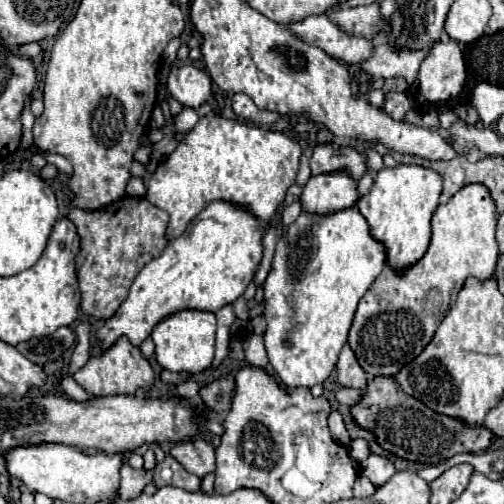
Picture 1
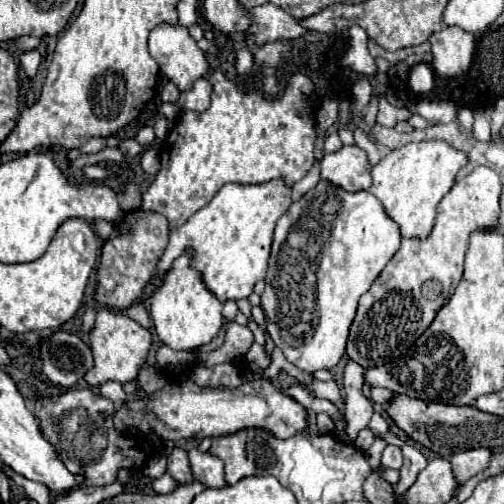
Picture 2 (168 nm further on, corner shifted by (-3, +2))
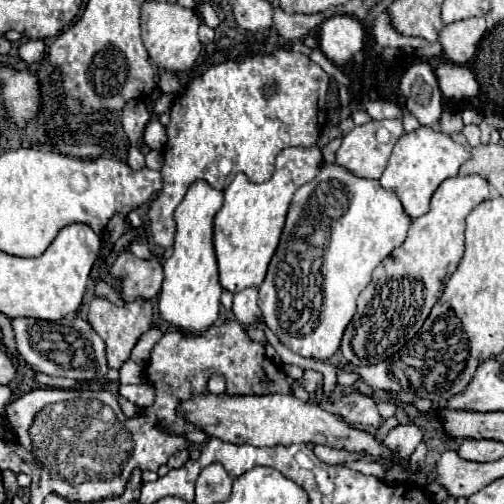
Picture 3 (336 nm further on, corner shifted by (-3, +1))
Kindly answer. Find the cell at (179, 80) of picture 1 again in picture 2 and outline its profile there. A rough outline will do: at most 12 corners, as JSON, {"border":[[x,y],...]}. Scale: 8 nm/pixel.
{"border":[[161,23],[149,53],[187,91],[207,59],[187,27]]}

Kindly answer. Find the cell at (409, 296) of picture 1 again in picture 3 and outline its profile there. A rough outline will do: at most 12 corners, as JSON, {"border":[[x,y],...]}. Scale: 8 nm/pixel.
{"border":[[447,178],[357,298],[341,354],[373,366],[423,326],[487,178]]}

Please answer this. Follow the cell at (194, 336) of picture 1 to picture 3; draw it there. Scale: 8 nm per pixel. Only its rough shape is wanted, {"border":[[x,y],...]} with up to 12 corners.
{"border":[[189,186],[163,262],[159,316],[185,336],[219,318],[213,216],[223,194]]}

